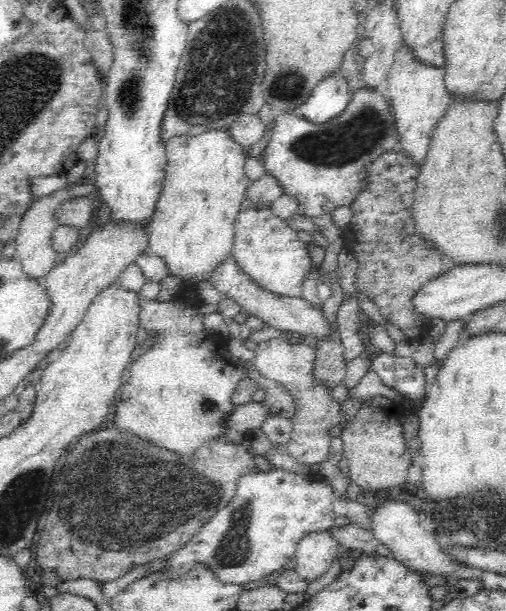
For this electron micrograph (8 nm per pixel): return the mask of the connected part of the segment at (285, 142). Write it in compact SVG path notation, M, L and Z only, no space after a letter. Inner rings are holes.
M361 86L352 95L347 107L337 116L330 118L327 122L312 122L311 119L294 112L278 112L273 115L275 122L271 139L261 153L265 172L273 173L283 192L297 198L299 209L297 214L305 217L317 216L320 214L332 213L342 206L351 206L362 193L369 188L369 173L367 166L375 162L383 152L391 152L399 148L401 134L396 128L396 120L391 114L390 102L387 102L377 90L371 86Z

